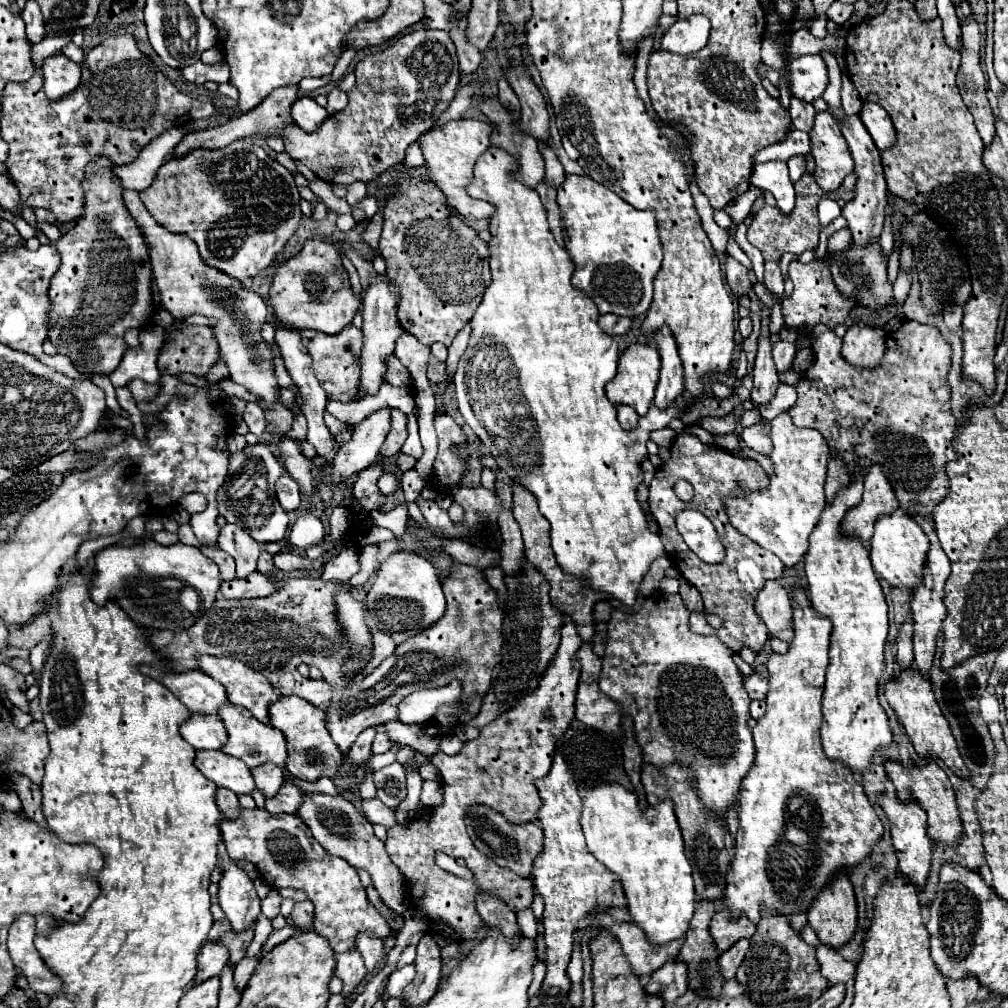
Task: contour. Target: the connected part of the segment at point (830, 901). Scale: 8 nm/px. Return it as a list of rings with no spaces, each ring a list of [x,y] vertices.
[[[836,874],[808,908],[808,924],[816,930],[822,944],[840,948],[856,928],[856,898],[846,874]]]

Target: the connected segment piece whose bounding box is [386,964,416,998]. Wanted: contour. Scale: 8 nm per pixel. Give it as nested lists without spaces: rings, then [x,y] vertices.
[[[406,964],[402,968],[396,968],[388,980],[388,988],[386,992],[394,998],[400,998],[402,996],[402,990],[404,986],[408,986],[408,982],[412,982],[412,978],[416,976],[416,968],[414,964]]]

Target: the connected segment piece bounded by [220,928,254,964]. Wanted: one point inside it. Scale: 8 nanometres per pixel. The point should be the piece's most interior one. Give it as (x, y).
(237, 942)

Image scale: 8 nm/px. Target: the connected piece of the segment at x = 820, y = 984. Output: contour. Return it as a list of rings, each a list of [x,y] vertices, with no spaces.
[[[762,908],[760,914],[762,918],[750,938],[750,948],[736,974],[736,980],[744,986],[744,992],[764,1004],[778,1004],[786,998],[814,998],[816,994],[822,994],[830,984],[820,974],[820,964],[814,956],[816,948],[802,940],[800,932],[790,926],[786,916],[782,918],[770,908]]]

